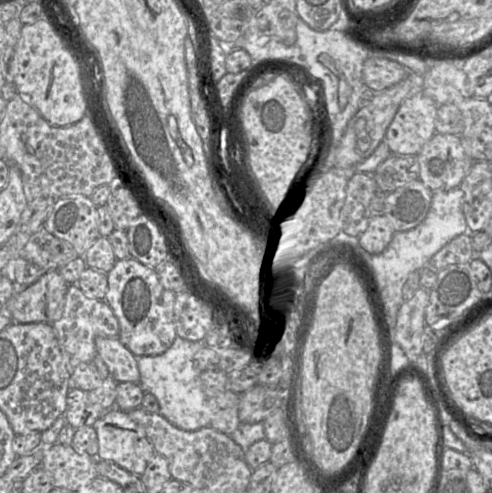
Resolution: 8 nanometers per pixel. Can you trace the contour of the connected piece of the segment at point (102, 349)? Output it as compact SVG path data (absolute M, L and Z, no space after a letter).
M98 336L95 339L97 356L106 364L110 376L117 382L139 383L137 357L119 340Z

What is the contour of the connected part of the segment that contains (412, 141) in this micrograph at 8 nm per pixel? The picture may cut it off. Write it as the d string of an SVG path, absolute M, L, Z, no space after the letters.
M423 92L402 102L384 138L392 155L419 154L436 133L437 108L435 100Z

